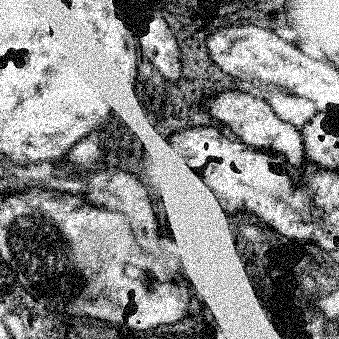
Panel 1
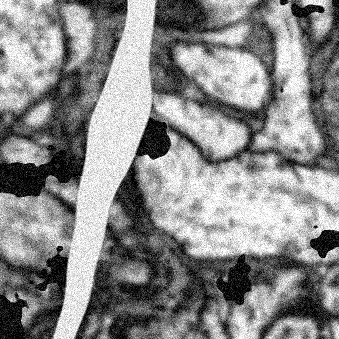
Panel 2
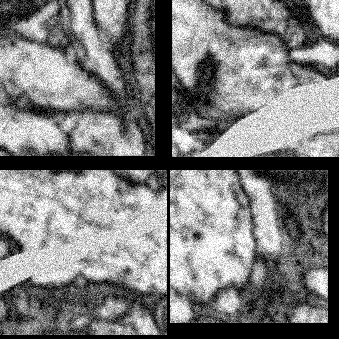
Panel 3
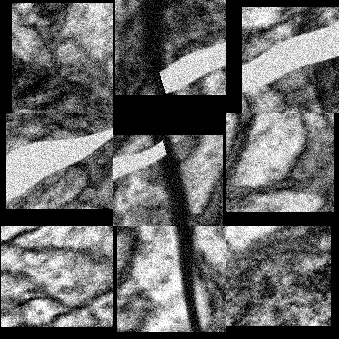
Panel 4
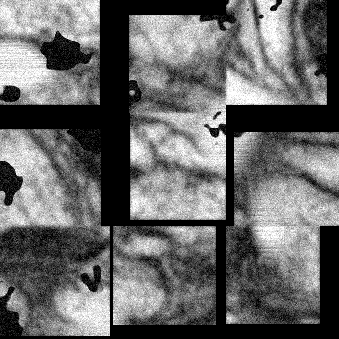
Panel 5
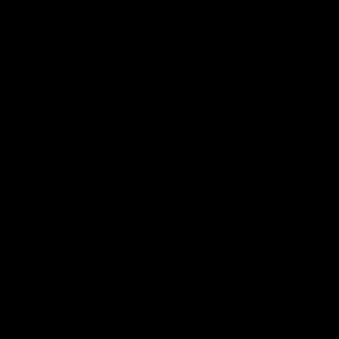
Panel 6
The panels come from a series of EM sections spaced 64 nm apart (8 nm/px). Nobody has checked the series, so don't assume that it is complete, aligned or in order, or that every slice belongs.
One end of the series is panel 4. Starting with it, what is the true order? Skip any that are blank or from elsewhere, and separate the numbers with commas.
4, 2, 3, 5, 1

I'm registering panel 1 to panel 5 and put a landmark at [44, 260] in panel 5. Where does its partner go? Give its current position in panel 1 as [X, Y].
[191, 1]

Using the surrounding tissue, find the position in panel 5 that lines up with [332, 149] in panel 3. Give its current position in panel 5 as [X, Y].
[136, 295]

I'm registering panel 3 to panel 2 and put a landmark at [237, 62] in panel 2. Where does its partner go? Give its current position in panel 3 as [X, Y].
[31, 52]

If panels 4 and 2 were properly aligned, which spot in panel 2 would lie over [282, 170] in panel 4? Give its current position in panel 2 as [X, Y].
[258, 70]

